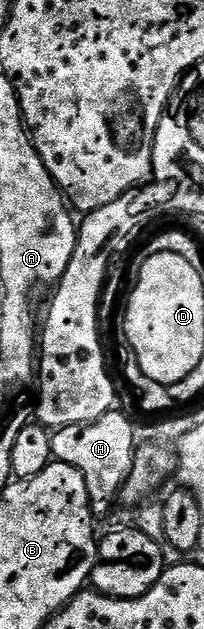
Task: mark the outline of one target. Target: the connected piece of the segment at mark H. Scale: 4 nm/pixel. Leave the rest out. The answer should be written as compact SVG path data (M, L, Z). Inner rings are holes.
M114 410L90 424L67 426L52 433L53 460L59 464L75 466L75 470L83 474L83 482L87 482L89 507L97 514L107 511L113 500L115 504L120 497L121 487L125 484L133 456L139 447L139 439L133 433L133 424L128 420L130 417L122 412Z

